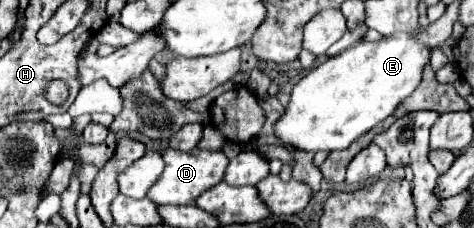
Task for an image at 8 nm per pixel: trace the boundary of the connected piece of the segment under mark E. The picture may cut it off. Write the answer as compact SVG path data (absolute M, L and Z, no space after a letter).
M400 33L376 43L362 41L344 53L330 57L304 75L292 89L284 115L274 125L274 135L300 151L340 151L360 135L382 123L416 89L430 49L414 43L412 35Z

